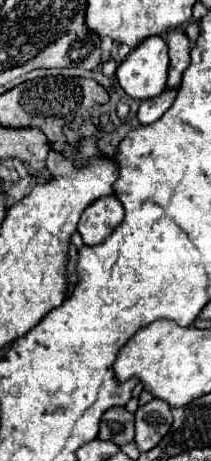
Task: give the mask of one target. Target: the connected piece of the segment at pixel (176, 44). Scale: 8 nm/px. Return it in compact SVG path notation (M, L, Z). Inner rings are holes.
M176 28L168 32L168 48L170 48L170 70L166 88L178 88L184 70L190 64L190 40L186 38L184 30Z

